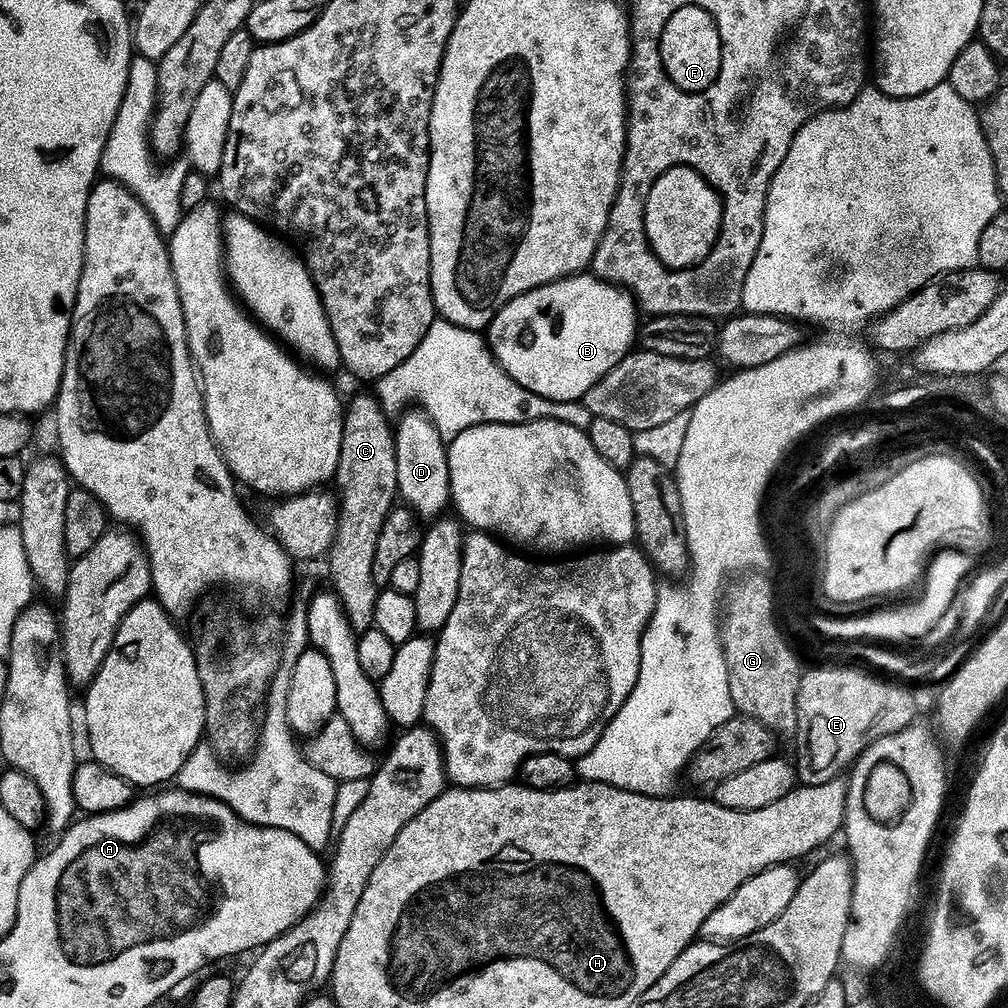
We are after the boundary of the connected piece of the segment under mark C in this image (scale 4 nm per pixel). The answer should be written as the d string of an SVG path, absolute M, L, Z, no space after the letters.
M368 391L354 395L349 404L345 405L342 445L339 450L338 466L333 476L336 484L337 520L335 538L326 554L328 560L328 574L332 578L331 591L335 592L344 607L346 618L350 622L352 631L359 634L372 627L374 618L374 602L378 585L374 582L373 560L375 543L378 533L385 521L386 514L395 505L397 490L397 454L393 425L388 414L384 411L377 397Z

